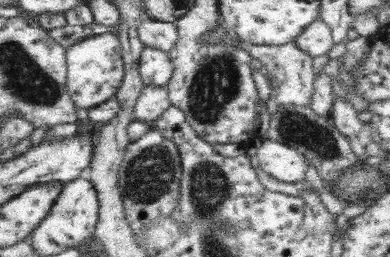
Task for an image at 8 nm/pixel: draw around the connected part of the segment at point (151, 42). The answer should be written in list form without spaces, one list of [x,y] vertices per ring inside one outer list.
[[[145,17],[139,25],[136,33],[146,47],[170,53],[180,39],[180,30],[176,22],[164,22]]]

